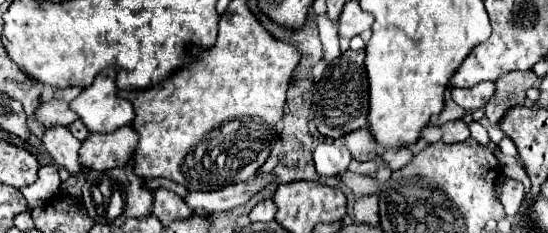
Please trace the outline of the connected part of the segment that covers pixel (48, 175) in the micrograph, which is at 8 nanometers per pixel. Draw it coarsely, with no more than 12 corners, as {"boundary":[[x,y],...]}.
{"boundary":[[58,168],[38,170],[38,180],[20,192],[28,208],[46,206],[60,184]]}

